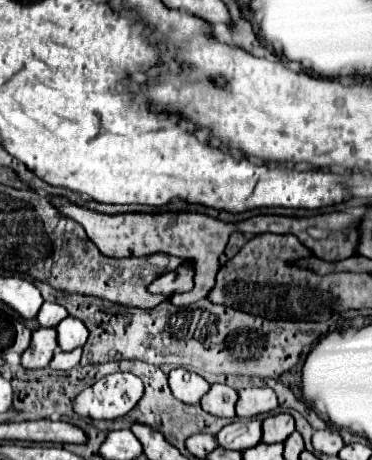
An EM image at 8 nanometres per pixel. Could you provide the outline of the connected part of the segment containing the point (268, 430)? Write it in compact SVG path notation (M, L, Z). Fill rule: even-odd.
M281 413L267 417L263 421L263 443L285 443L287 437L295 431L295 421L291 415Z

